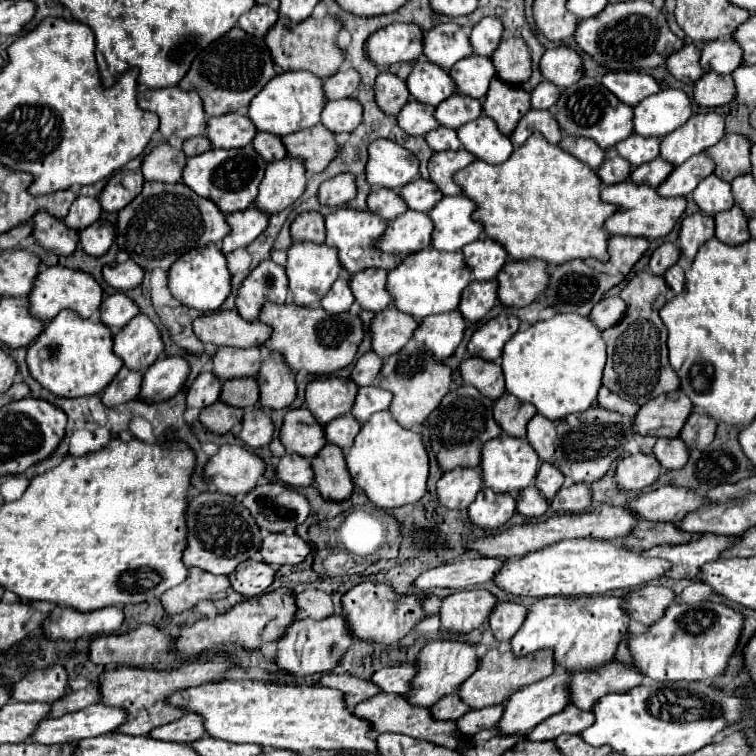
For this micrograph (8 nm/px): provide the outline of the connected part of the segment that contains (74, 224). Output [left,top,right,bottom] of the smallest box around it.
[63,197,101,229]

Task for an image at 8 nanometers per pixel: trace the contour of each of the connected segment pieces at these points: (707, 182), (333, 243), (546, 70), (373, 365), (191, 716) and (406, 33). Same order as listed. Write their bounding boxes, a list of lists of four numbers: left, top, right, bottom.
[[693,175,733,215],[325,207,397,273],[539,47,583,87],[349,351,383,387],[151,713,207,743],[365,25,423,69]]

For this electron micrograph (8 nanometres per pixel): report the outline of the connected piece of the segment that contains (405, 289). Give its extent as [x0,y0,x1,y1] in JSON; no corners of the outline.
[387,249,471,321]

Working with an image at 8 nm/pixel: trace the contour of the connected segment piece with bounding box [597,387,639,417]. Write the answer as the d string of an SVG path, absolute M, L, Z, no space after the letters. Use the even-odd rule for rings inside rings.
M605 387L599 389L597 405L603 407L603 409L621 413L621 415L625 415L625 417L633 417L633 415L637 413L637 409L639 409L639 405L633 405L633 403L629 403L629 401L623 401L623 399L617 397L615 393L609 393L609 389L605 389Z

